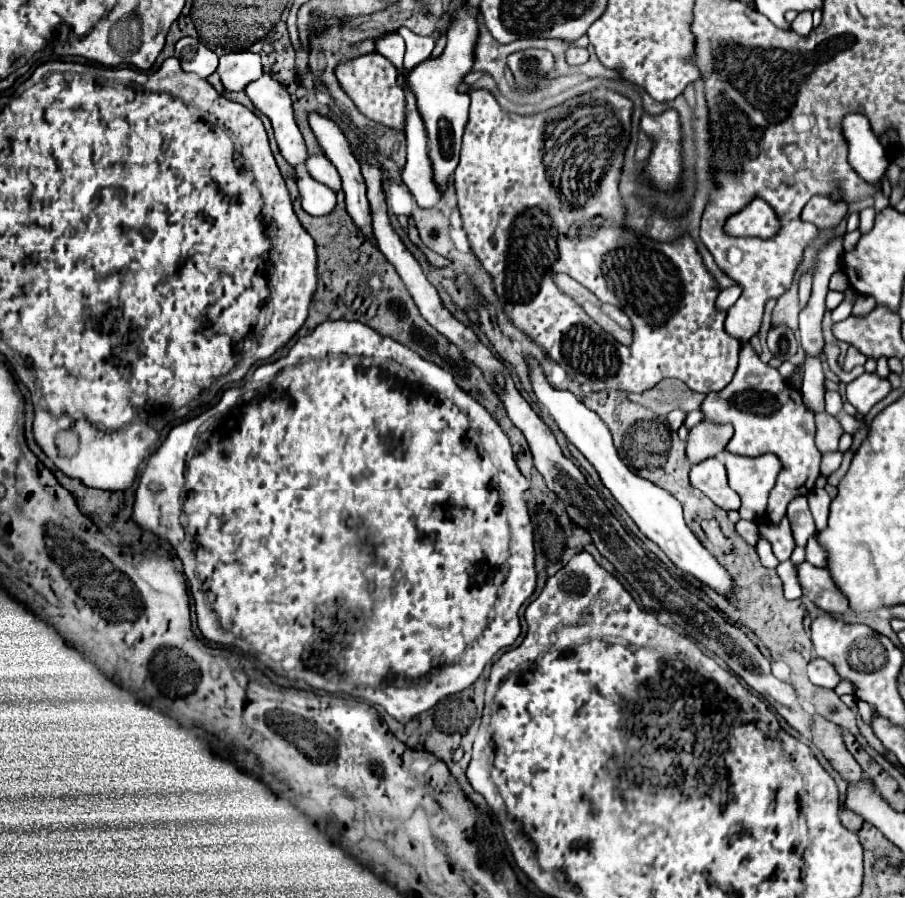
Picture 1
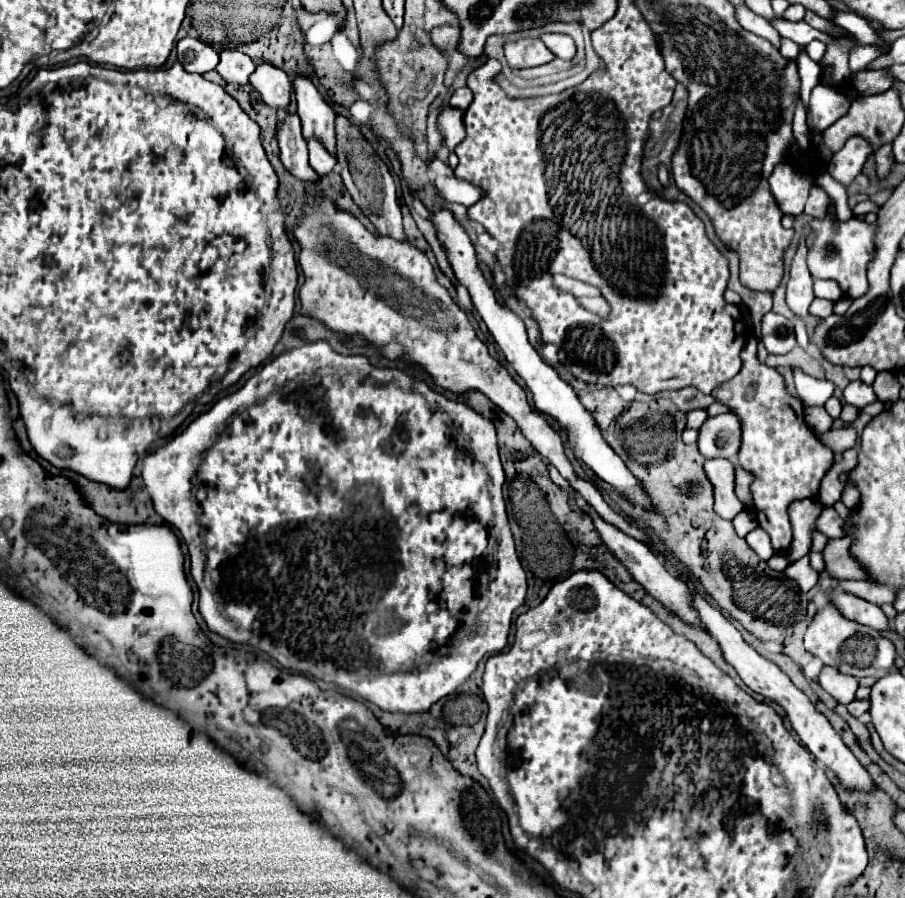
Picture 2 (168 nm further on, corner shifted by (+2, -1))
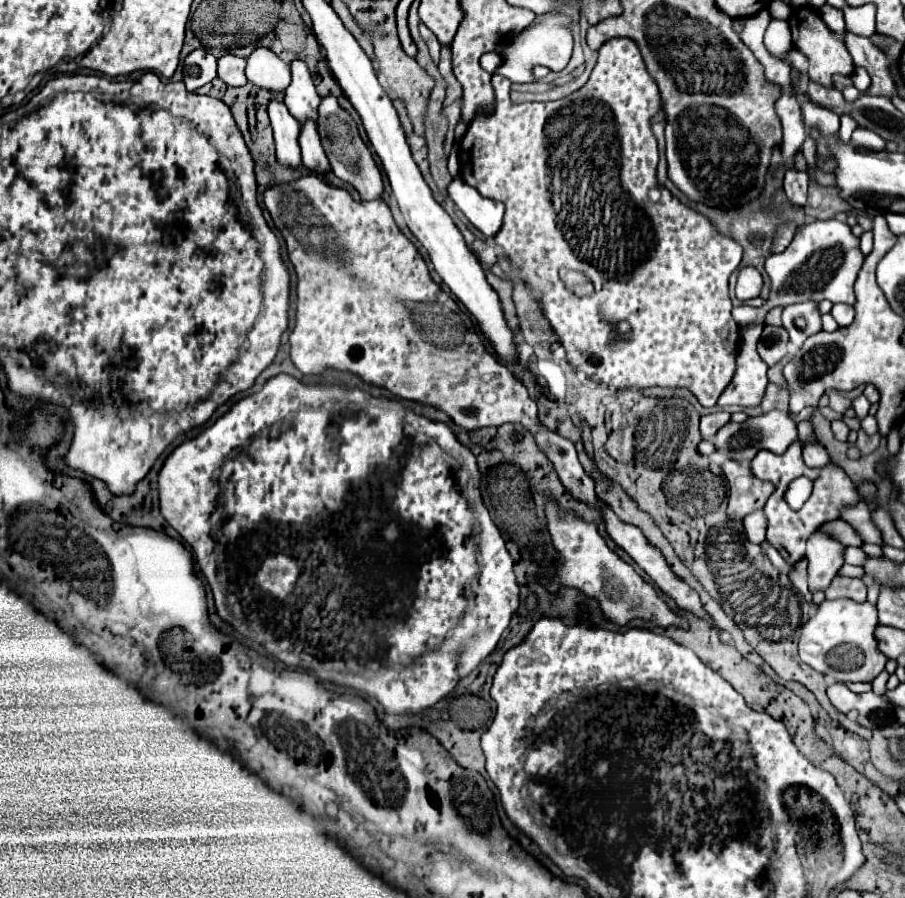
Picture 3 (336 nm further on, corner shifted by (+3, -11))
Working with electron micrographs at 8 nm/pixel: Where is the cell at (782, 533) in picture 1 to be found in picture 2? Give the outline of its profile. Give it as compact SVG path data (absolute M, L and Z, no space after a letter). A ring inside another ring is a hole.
M817 499L795 501L789 507L789 517L791 517L791 525L793 525L793 543L787 551L789 561L797 561L809 553L821 511L823 511L823 505Z

